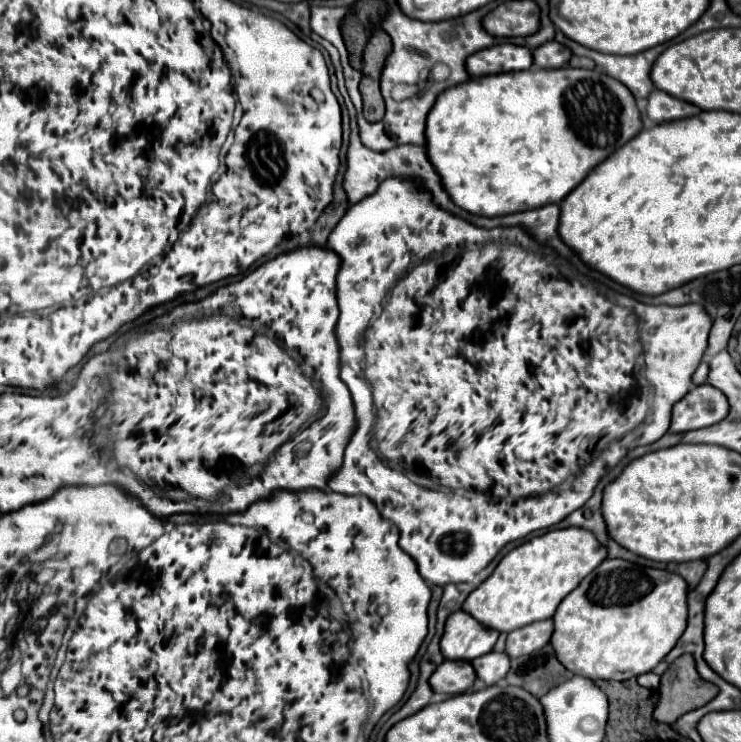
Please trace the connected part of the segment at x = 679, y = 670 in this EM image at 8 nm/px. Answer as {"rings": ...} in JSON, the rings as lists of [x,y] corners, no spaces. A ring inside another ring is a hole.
{"rings":[[[687,653],[675,659],[661,675],[659,693],[661,697],[659,705],[655,707],[655,719],[673,725],[683,713],[709,703],[719,693],[719,689],[713,683],[701,679],[695,669],[693,655]]]}

